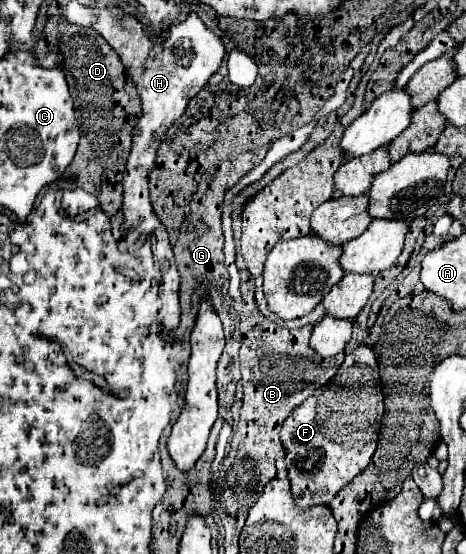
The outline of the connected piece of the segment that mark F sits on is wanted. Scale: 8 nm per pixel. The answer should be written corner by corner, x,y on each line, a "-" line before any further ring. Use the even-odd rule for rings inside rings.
361,343
345,357
337,375
295,407
283,421
281,443
287,451
285,463
297,507
329,505
337,491
369,465
377,447
381,417
383,389
377,357
373,347

